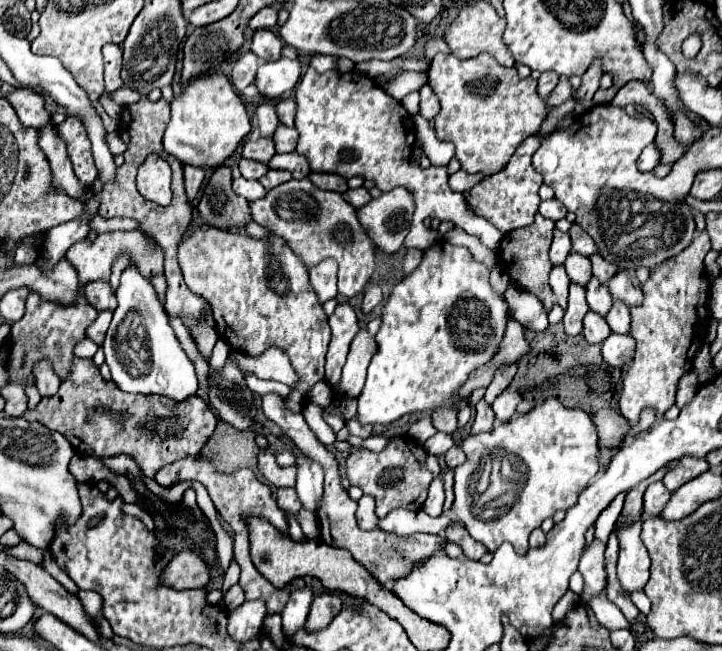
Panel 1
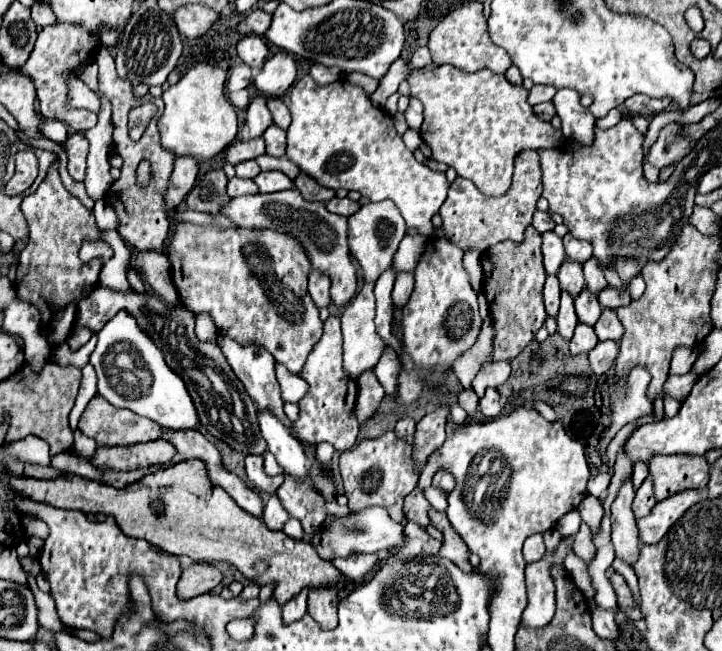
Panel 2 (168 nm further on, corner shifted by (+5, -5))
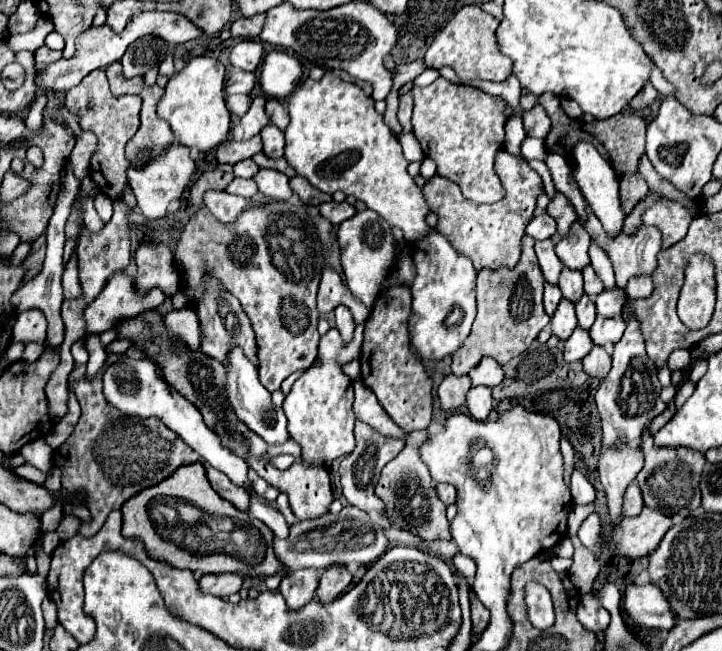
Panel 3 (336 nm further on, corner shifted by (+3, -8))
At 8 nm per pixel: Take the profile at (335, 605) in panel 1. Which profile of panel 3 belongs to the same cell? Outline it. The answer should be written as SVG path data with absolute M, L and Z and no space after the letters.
M329 566L323 574L321 574L321 580L319 580L319 588L315 592L315 596L327 604L331 600L335 600L339 594L343 594L343 590L351 584L353 576L351 572L345 568L345 566Z

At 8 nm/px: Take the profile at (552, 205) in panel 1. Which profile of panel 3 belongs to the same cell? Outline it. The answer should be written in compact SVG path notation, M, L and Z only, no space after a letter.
M541 214L541 216L535 216L531 220L531 224L525 228L525 234L531 236L533 240L547 240L547 238L553 238L557 232L557 222L549 216L549 214Z

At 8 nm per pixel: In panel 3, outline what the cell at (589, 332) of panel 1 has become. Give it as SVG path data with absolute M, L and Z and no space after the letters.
M575 328L573 334L565 340L565 362L577 362L587 356L587 352L593 348L593 342L589 340L589 332L583 328Z

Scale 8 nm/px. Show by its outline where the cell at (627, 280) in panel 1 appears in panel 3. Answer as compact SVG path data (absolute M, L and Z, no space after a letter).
M619 288L603 290L603 292L597 296L597 300L595 300L597 314L603 316L603 318L619 318L623 300L625 300L625 294L623 294Z

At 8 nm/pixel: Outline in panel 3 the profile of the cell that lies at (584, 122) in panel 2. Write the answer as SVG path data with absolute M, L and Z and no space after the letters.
M581 142L577 144L575 152L573 152L573 178L577 182L579 192L583 194L585 202L589 204L591 212L599 218L599 222L603 224L603 230L607 236L615 238L621 232L623 226L623 218L625 214L621 212L619 206L619 180L611 168L609 162L605 162L605 158L597 152L597 148L593 148L589 142Z

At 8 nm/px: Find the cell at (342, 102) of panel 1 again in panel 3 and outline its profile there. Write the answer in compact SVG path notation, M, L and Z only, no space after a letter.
M327 70L321 80L303 80L289 96L289 116L291 122L285 130L285 158L295 168L297 174L305 176L309 184L321 192L333 194L343 190L345 194L353 194L357 200L365 202L365 206L377 212L387 224L403 230L405 241L414 243L431 230L425 224L425 216L429 214L429 206L425 204L421 188L407 172L407 160L401 152L401 144L397 136L383 122L383 116L373 108L375 100L369 98L359 86L341 80L333 70Z

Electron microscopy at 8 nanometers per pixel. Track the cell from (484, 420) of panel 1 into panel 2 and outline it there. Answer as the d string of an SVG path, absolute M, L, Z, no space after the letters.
M465 389L459 393L459 405L467 411L467 413L477 413L479 411L479 397L475 395L475 391Z

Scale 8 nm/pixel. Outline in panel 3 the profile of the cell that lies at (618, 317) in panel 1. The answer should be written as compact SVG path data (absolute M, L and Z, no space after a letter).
M597 316L593 326L589 328L589 336L595 346L605 346L605 344L615 344L617 340L621 340L623 330L625 330L625 324L621 318Z

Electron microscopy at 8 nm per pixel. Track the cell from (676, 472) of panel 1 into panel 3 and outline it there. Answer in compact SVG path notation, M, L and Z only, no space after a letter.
M643 428L643 436L641 436L641 448L645 454L645 466L643 470L637 474L637 484L641 488L643 494L643 502L647 508L659 510L667 516L679 514L683 510L695 510L701 504L701 494L699 494L699 476L703 472L703 464L705 464L705 456L697 450L691 448L669 448L669 446L655 446L653 442L653 434L649 432L649 428Z

